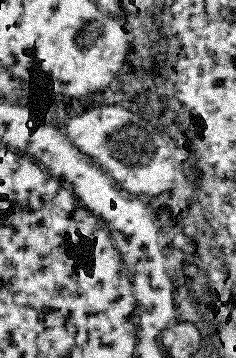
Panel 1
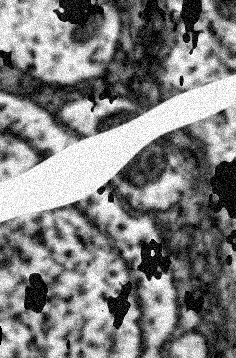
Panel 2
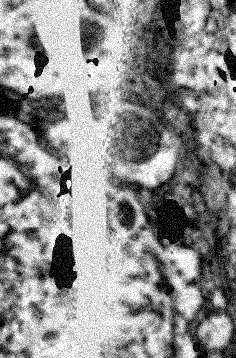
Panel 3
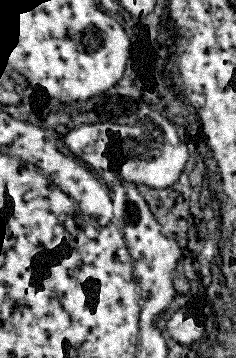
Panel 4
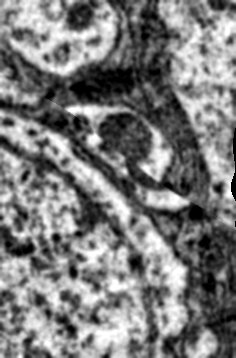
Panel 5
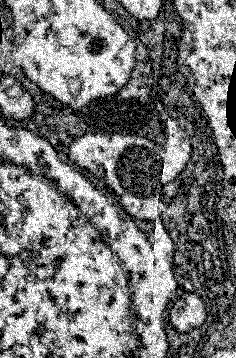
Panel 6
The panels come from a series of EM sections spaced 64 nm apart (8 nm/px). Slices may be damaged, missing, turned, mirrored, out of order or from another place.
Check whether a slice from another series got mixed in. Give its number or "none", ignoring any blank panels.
none

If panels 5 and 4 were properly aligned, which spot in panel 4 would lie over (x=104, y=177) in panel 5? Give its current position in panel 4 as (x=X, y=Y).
(x=88, y=177)

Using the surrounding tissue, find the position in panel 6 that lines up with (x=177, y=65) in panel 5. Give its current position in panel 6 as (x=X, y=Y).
(x=191, y=58)

